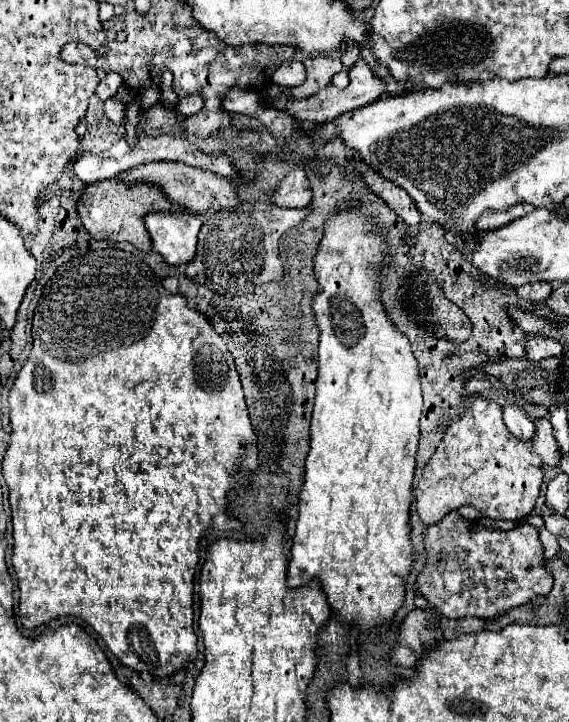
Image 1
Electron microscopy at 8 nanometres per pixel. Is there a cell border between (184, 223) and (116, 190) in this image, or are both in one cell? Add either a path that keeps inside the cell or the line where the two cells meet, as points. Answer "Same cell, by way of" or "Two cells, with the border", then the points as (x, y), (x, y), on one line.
Two cells, with the border (153, 251), (153, 244), (151, 241), (150, 233), (146, 228), (145, 217), (148, 214), (156, 212), (184, 213), (188, 210)

